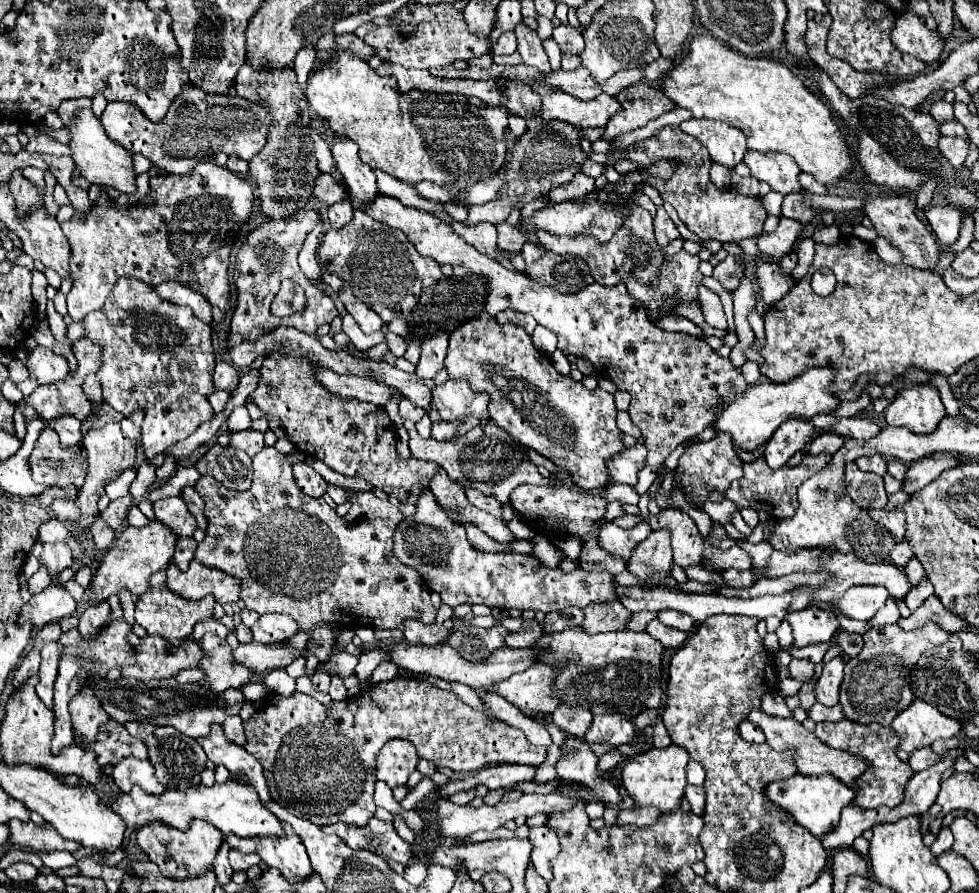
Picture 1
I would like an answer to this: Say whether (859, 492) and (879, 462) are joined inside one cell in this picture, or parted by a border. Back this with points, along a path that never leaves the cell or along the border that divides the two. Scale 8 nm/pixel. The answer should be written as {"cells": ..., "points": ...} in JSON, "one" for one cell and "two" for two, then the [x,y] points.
{"cells":"two","points":[[855,462],[857,464],[857,467],[859,467],[861,471],[871,472],[880,476],[884,476]]}

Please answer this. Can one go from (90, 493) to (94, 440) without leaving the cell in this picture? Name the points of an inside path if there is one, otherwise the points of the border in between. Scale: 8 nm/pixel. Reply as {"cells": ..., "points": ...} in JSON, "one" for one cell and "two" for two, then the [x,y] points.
{"cells":"one","points":[[105,456]]}

